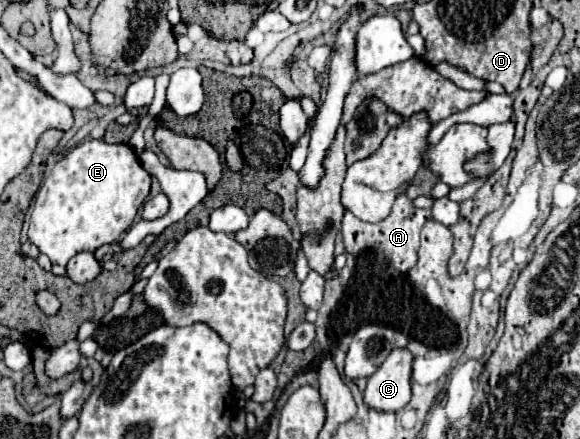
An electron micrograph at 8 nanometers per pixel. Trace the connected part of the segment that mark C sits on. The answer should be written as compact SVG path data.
M394 348L384 364L368 378L364 402L382 412L398 412L412 394L412 354L408 348Z

